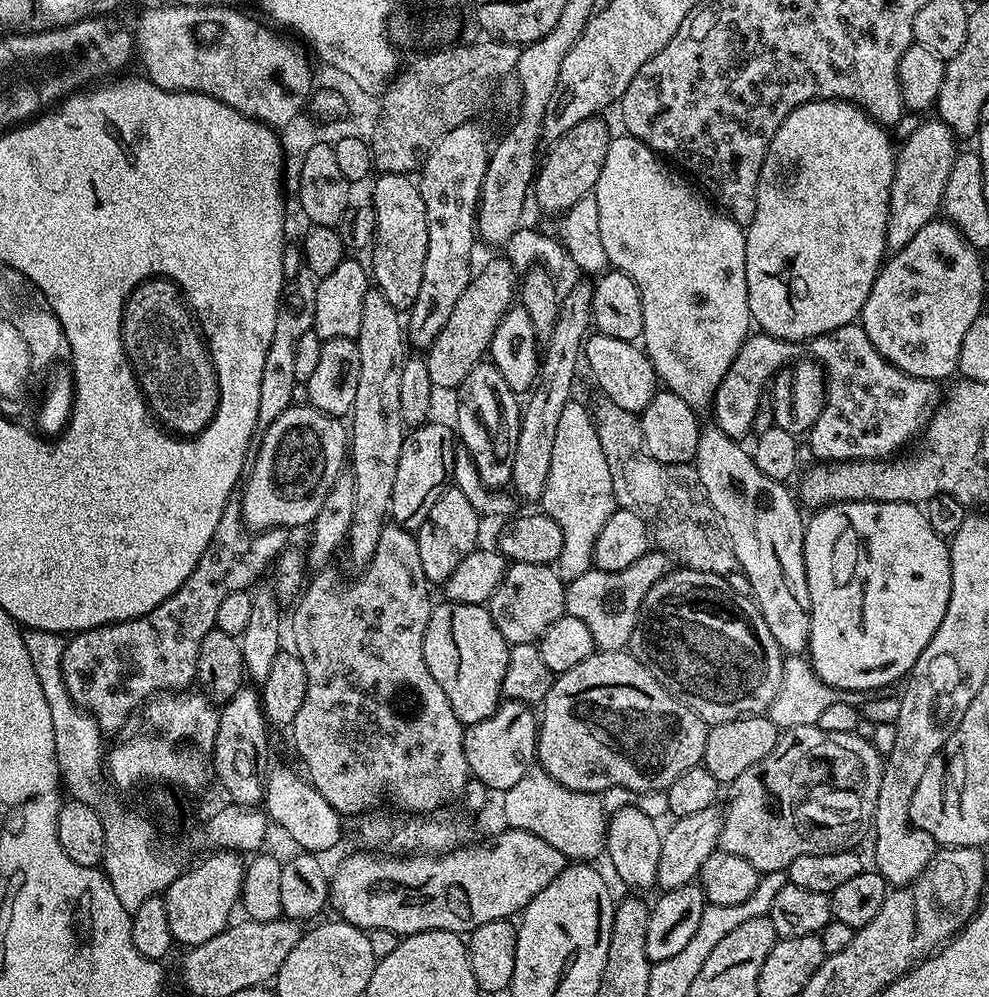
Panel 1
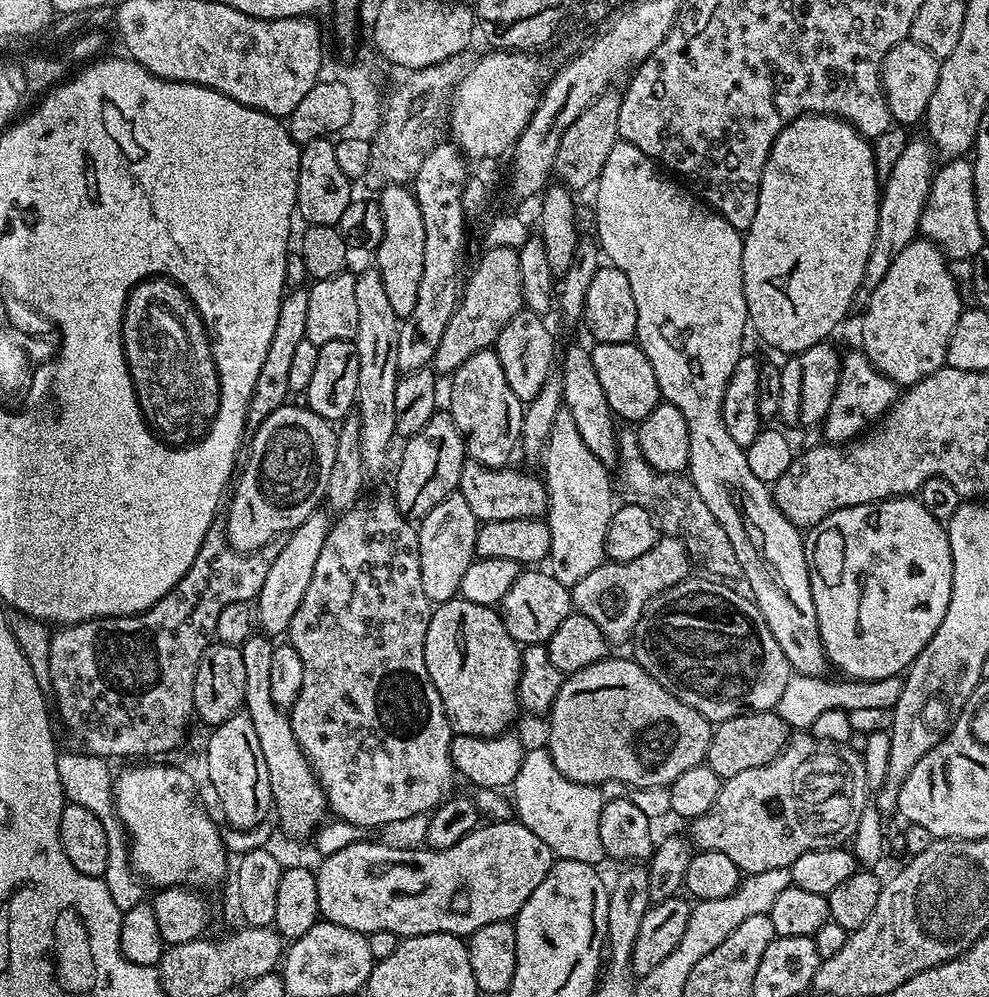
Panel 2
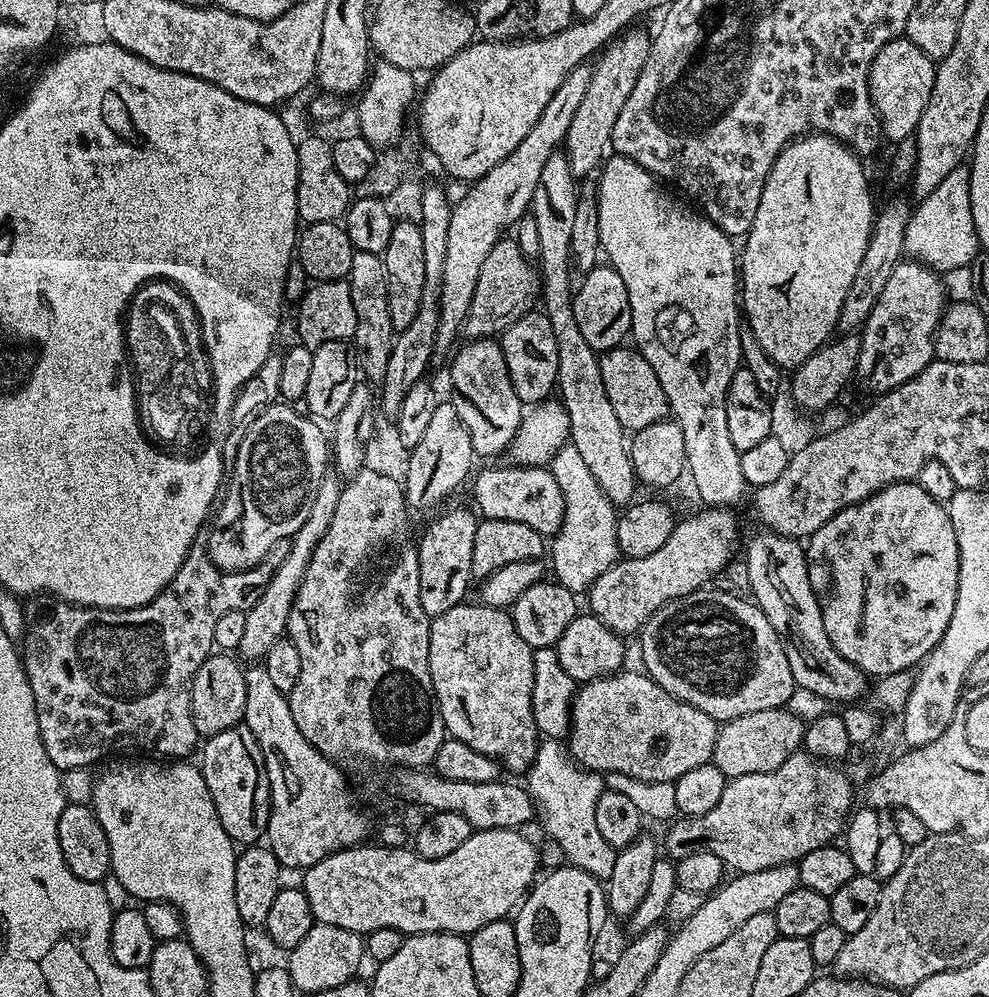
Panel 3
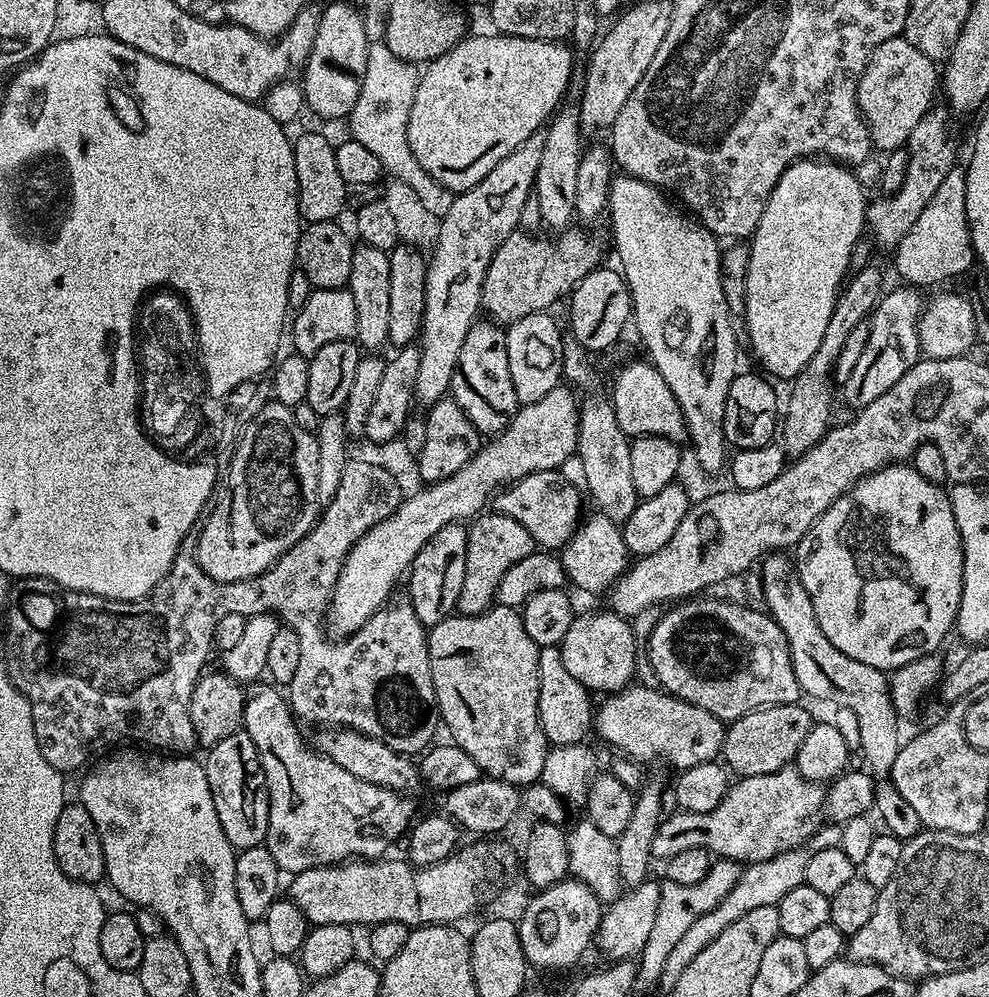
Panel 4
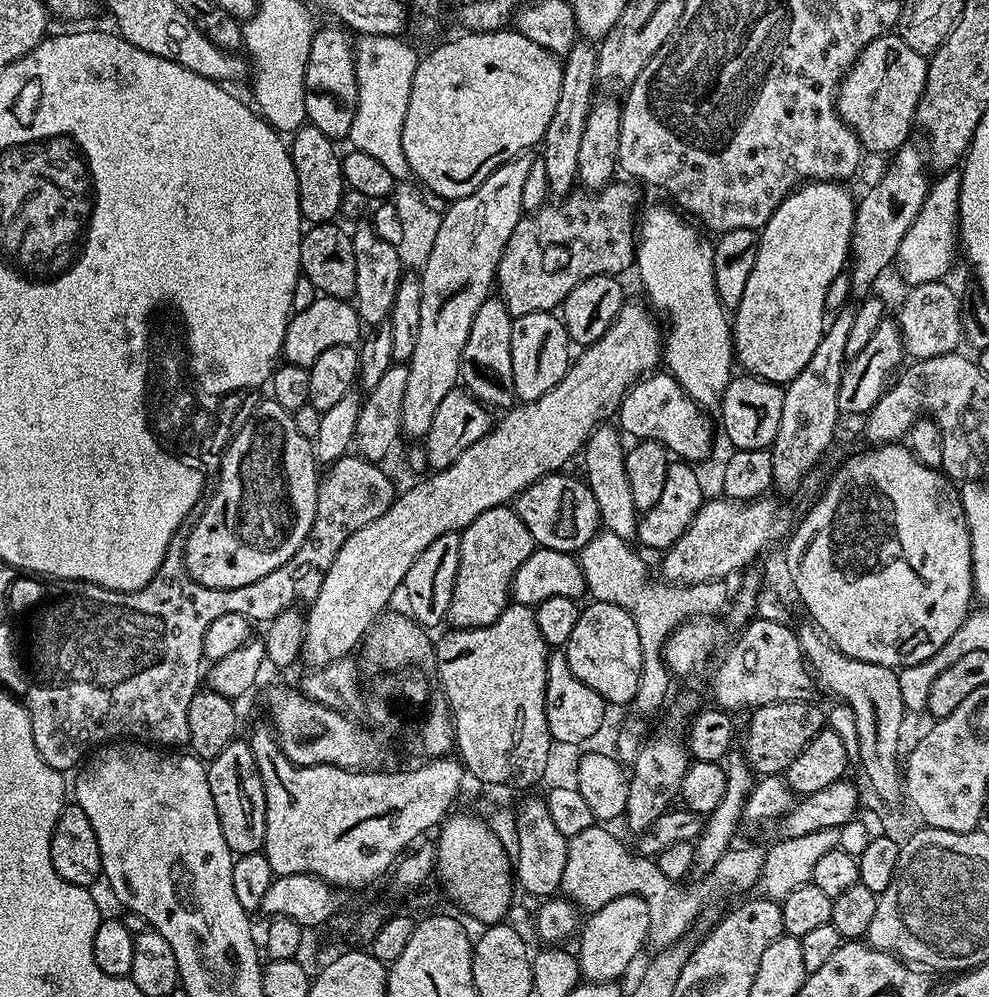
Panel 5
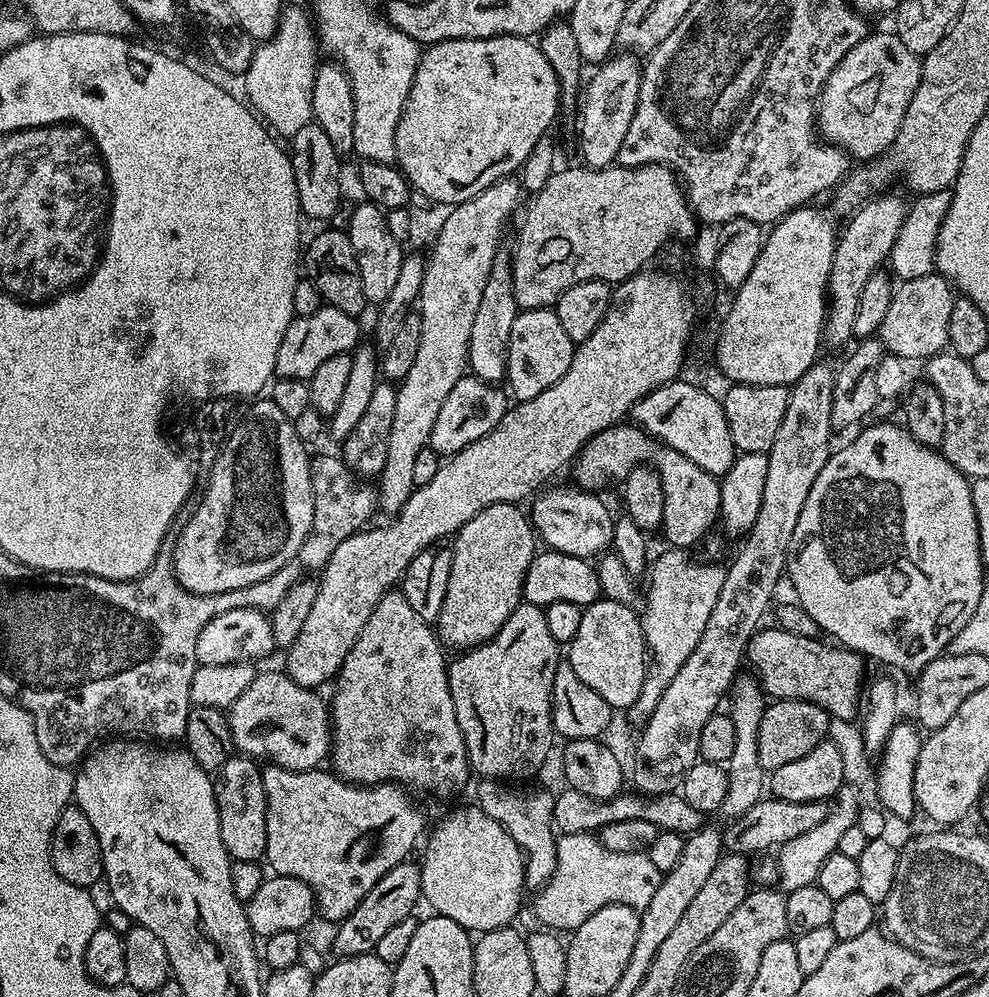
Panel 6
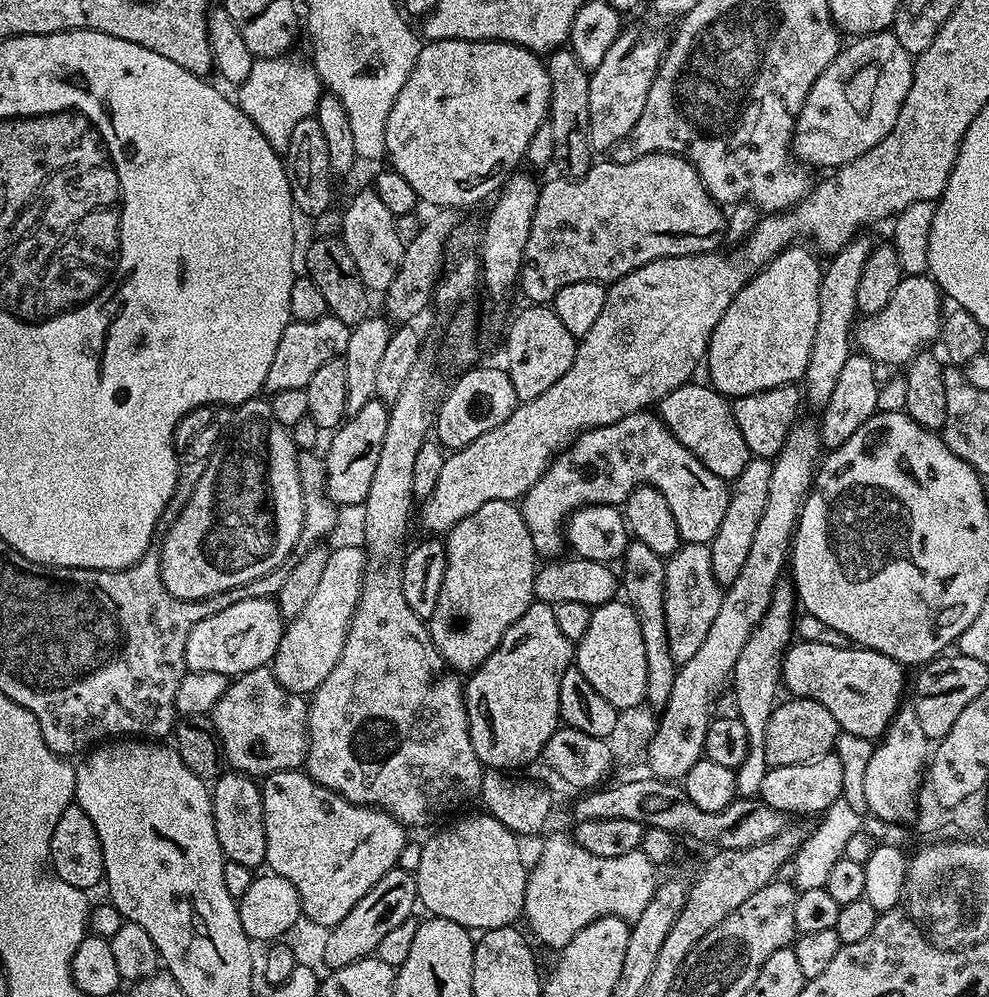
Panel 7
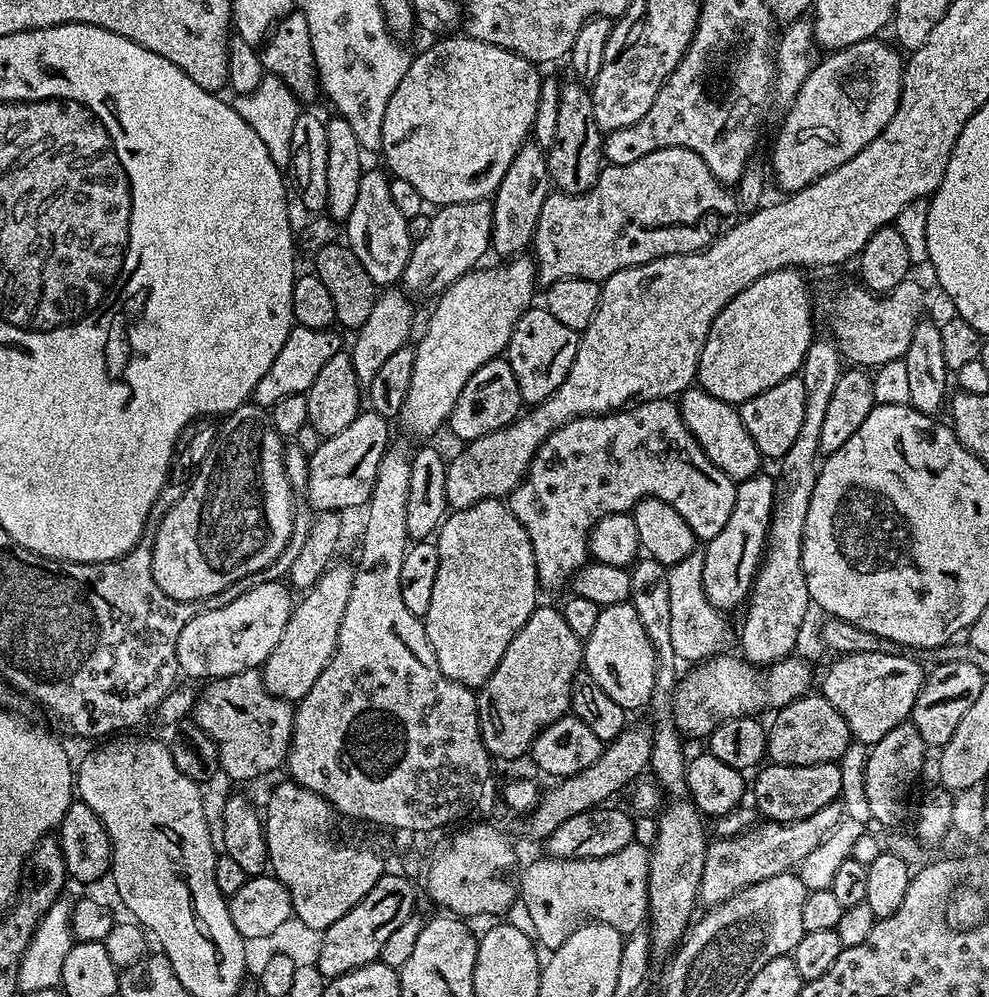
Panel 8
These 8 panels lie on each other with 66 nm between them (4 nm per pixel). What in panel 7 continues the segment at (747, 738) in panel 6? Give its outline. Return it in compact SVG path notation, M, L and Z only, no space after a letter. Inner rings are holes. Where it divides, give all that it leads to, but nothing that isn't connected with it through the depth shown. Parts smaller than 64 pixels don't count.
M780 582L773 590L770 604L764 617L755 630L750 634L746 646L742 646L742 654L738 654L738 662L734 666L730 677L730 689L736 695L735 715L740 717L742 726L746 726L746 738L750 738L750 746L746 754L746 762L738 766L736 770L736 790L741 797L756 798L759 797L762 790L762 778L766 778L769 766L766 762L766 722L770 722L770 714L776 708L778 695L776 691L781 691L782 677L780 675L780 666L784 659L785 652L788 651L794 640L794 621L798 616L798 597L791 583Z

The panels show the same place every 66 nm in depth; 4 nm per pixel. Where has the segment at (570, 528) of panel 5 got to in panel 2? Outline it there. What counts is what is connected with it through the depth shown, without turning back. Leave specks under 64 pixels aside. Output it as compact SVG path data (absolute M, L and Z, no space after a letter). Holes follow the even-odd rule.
M475 462L462 466L458 494L466 498L474 518L481 524L498 522L506 518L540 518L548 511L548 487L539 475L519 472L516 466L487 468Z

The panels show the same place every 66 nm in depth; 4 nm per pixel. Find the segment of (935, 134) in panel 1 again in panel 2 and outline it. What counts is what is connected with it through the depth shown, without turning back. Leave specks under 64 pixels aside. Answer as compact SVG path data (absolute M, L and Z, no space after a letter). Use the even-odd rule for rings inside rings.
M927 139L912 140L900 153L896 156L896 161L892 164L892 169L888 172L888 180L883 181L882 191L880 193L880 209L878 210L878 230L874 238L874 246L870 254L870 262L866 266L866 274L864 280L860 284L860 289L856 291L855 303L863 306L868 303L870 293L878 286L878 282L882 282L882 278L886 278L886 270L890 270L890 262L894 262L894 258L898 258L898 254L902 254L902 250L906 250L906 246L910 246L912 240L917 239L920 231L920 219L922 218L922 210L928 201L932 179L938 167L938 156L934 151L931 143Z

